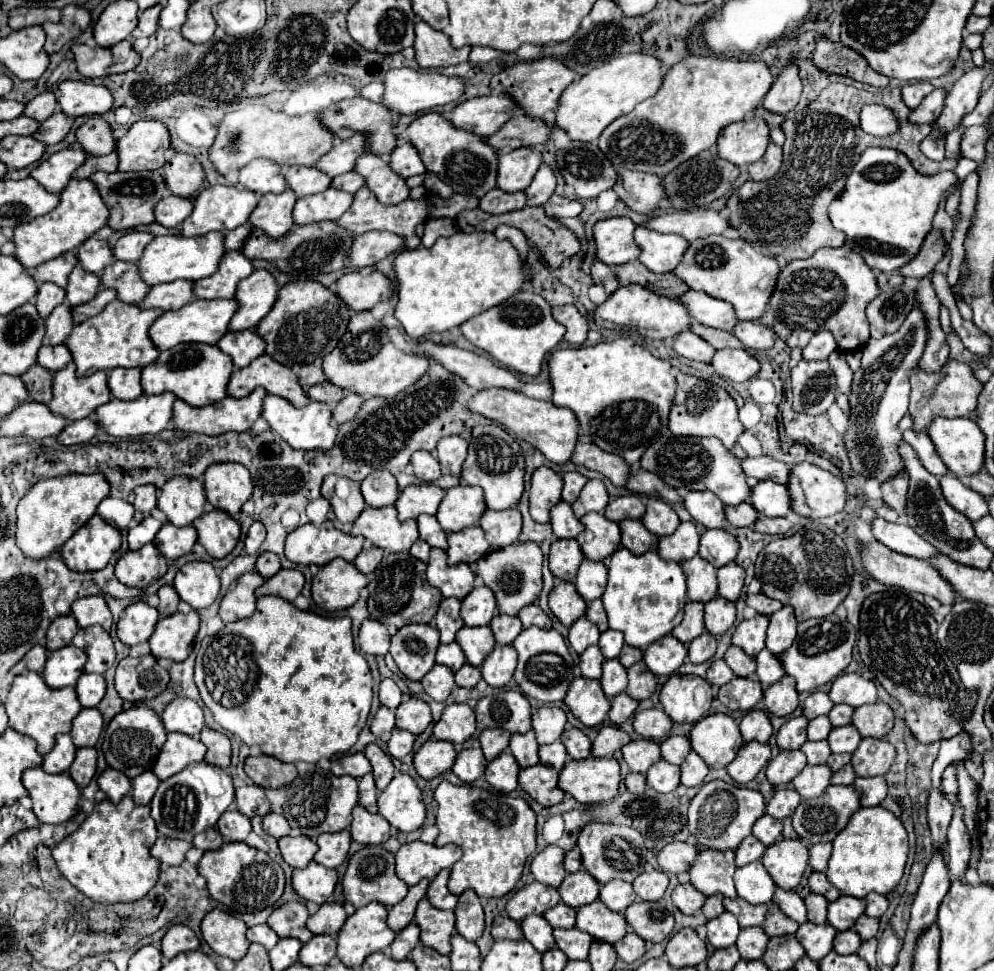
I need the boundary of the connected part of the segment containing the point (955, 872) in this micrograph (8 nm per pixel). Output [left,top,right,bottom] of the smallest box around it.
[948,799,970,879]

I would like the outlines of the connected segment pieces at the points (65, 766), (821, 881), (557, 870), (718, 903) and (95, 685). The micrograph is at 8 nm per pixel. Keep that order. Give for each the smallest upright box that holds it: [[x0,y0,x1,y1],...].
[[42,733,76,773],[808,871,840,901],[530,845,566,887],[702,895,724,919],[76,673,106,707]]

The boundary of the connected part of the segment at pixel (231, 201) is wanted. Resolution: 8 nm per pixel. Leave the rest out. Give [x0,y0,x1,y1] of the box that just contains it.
[182,185,258,237]

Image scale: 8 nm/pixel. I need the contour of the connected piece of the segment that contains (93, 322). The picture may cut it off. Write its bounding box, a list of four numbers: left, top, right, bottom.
[66,301,162,377]

